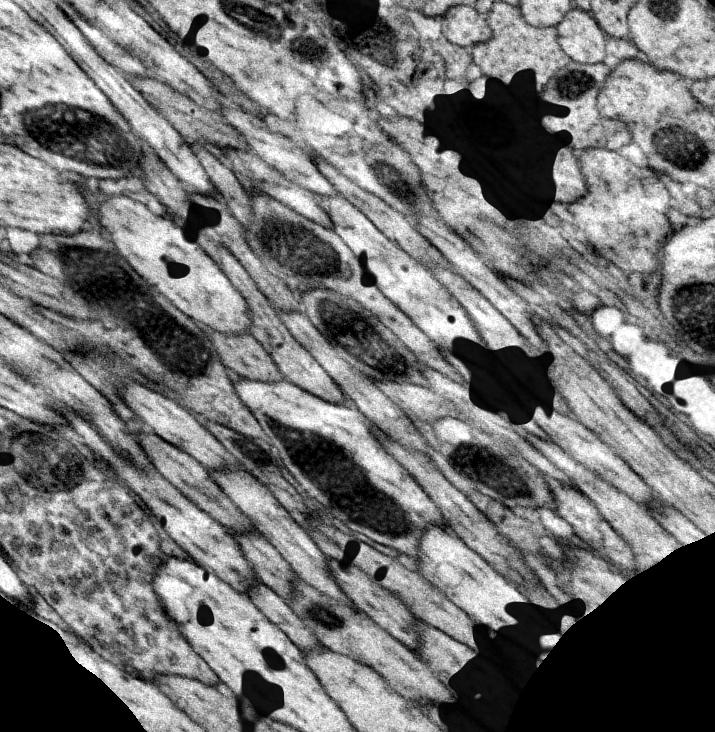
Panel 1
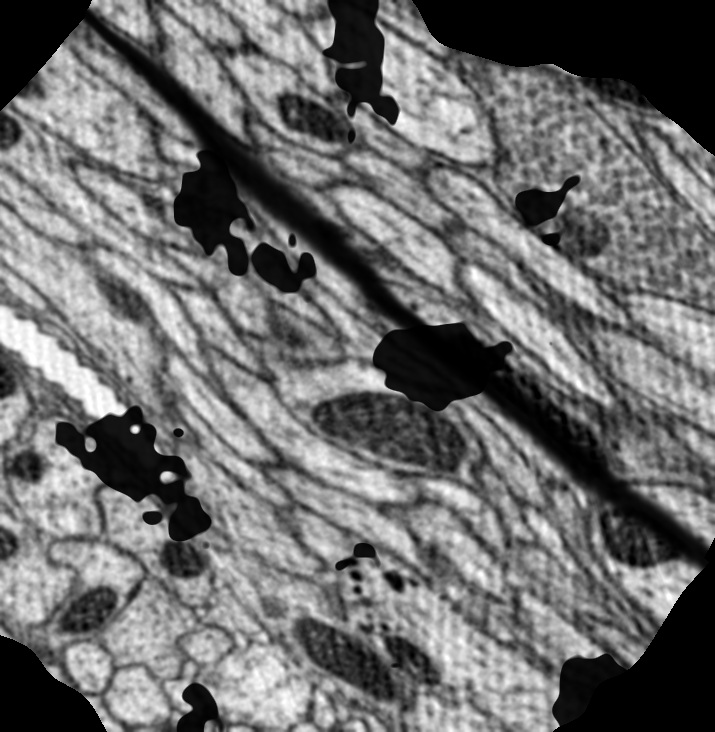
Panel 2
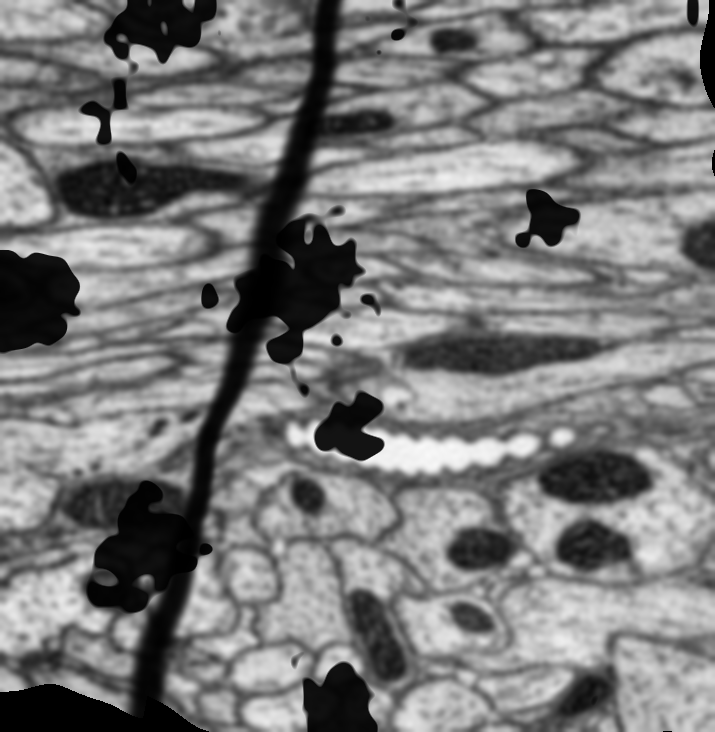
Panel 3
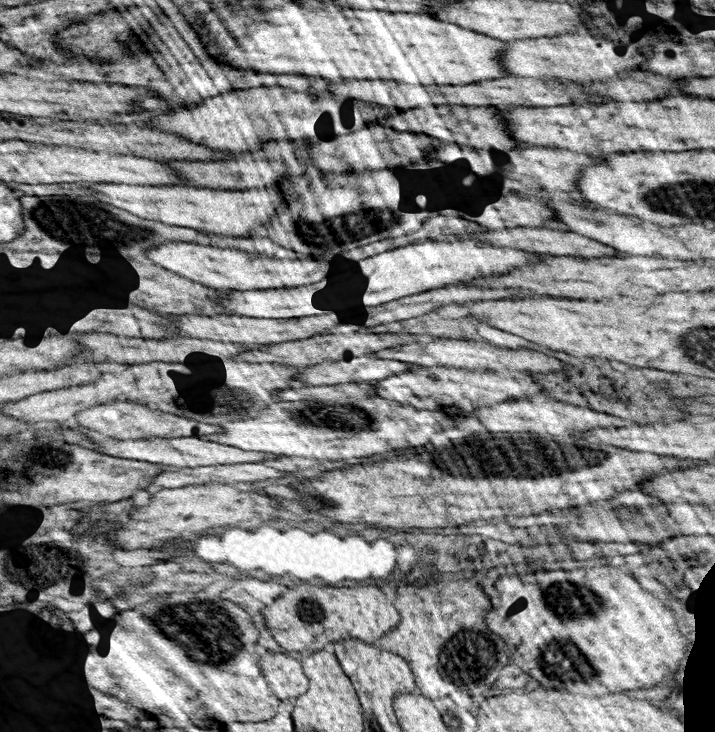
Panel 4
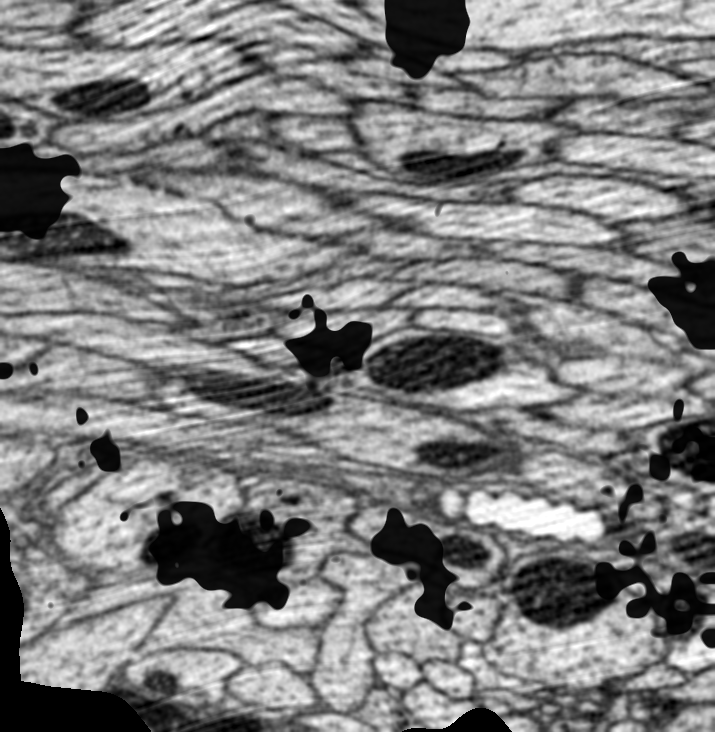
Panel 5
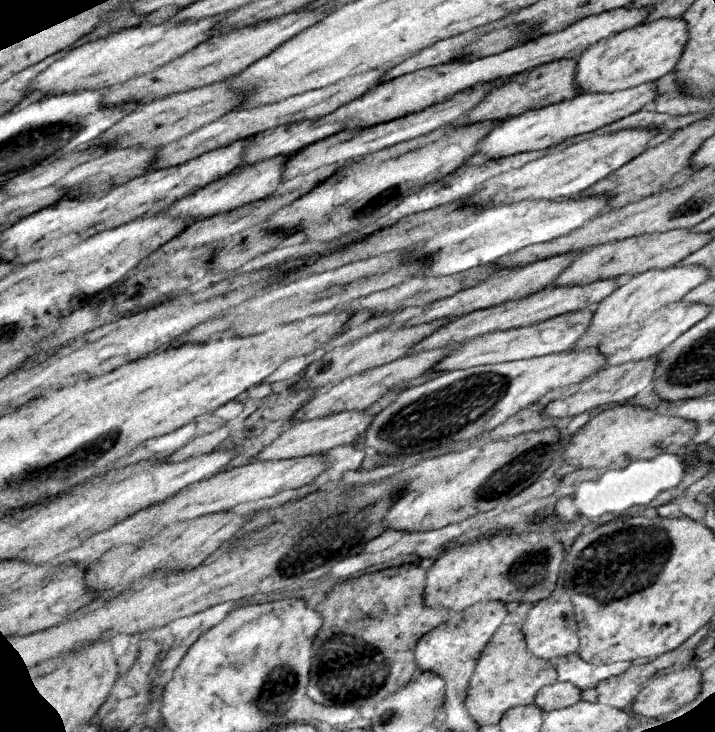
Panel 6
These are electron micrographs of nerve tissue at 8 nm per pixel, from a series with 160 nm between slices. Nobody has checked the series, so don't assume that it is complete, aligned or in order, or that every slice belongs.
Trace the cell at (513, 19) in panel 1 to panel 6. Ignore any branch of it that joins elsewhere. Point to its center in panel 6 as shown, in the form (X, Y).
(510, 675)

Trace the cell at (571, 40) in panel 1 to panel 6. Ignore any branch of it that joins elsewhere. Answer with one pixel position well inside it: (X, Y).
(524, 722)

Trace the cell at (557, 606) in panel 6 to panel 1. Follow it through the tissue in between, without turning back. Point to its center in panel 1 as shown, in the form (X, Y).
(463, 26)

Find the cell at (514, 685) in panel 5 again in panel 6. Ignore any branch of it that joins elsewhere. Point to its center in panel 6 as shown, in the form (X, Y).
(573, 667)

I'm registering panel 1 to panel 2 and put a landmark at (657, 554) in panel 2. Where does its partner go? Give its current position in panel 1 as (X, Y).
(34, 106)

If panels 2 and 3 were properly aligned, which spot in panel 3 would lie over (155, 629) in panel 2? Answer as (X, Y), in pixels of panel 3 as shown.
(307, 601)

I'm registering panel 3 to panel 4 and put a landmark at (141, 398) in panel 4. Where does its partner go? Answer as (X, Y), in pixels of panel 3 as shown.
(205, 324)

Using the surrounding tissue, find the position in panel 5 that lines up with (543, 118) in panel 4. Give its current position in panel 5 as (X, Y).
(247, 21)

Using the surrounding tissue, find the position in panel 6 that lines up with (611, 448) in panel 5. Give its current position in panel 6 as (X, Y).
(605, 412)

